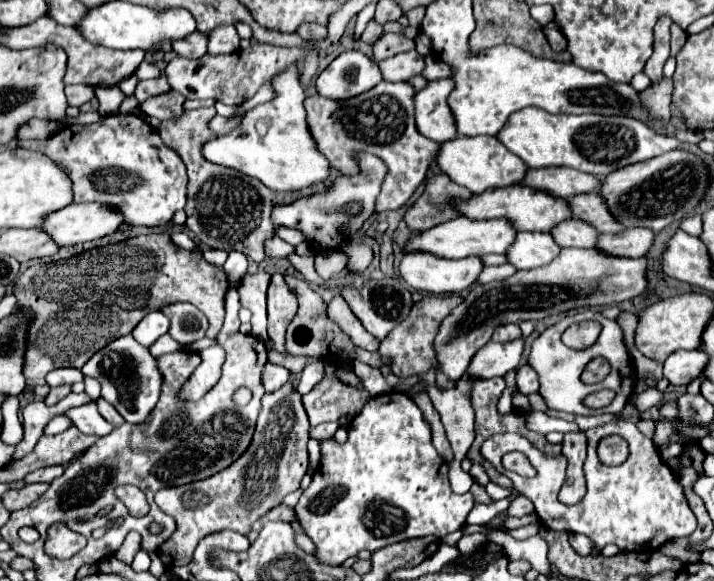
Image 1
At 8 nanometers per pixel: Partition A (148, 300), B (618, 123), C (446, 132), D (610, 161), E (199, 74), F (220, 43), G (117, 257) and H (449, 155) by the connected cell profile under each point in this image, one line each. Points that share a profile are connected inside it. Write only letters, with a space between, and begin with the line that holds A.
A G
B D
C
E
F
H

